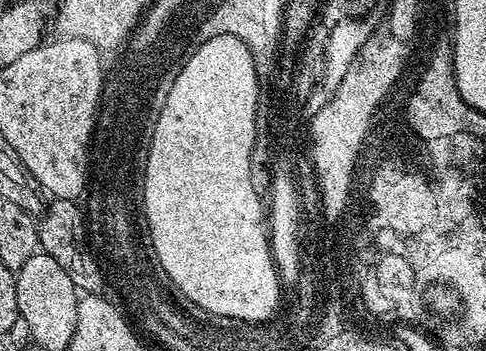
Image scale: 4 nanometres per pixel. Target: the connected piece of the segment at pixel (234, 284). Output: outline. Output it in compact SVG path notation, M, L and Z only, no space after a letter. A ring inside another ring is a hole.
M219 36L215 40L207 41L200 46L192 57L189 64L181 70L180 76L173 84L173 88L168 94L169 106L168 114L159 124L158 135L155 138L154 155L151 156L150 179L147 180L149 186L150 207L146 214L146 231L151 238L151 244L158 246L159 255L163 257L163 264L170 268L171 275L182 284L184 292L188 296L195 297L200 304L207 305L217 312L230 313L234 316L251 317L258 319L267 316L268 312L275 306L276 289L281 285L279 272L275 269L275 260L271 257L271 244L267 241L267 230L269 234L269 220L263 217L263 206L265 210L265 200L259 197L259 192L255 189L255 180L251 177L251 166L253 167L253 157L257 151L257 139L254 136L254 124L256 116L259 115L259 103L261 87L259 88L259 76L255 73L256 57L247 42L241 37Z

